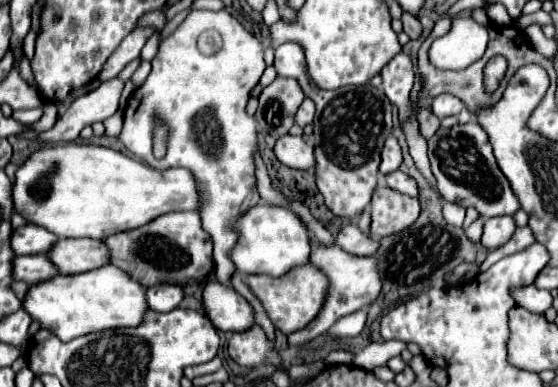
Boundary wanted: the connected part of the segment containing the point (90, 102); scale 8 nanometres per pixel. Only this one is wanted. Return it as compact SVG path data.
M118 78L102 82L96 90L78 96L70 108L56 120L54 128L38 134L38 142L72 142L78 138L84 126L94 122L104 122L118 110L120 92L124 82Z

